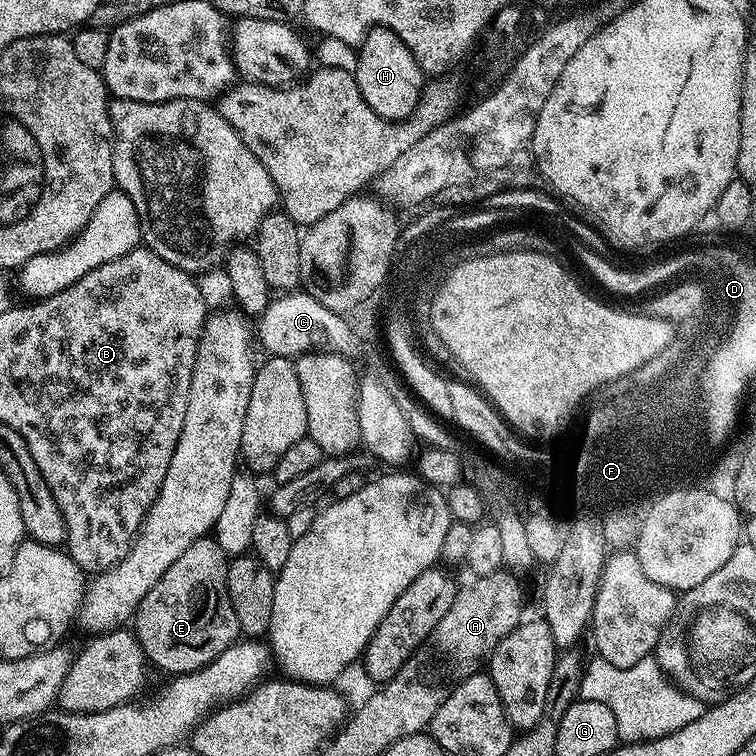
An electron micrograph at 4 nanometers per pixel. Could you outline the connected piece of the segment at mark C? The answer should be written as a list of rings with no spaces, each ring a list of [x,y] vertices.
[[[297,290],[271,299],[256,324],[260,342],[269,355],[295,358],[319,348],[349,355],[354,346],[354,332],[346,319],[345,315],[322,306],[307,292]]]

